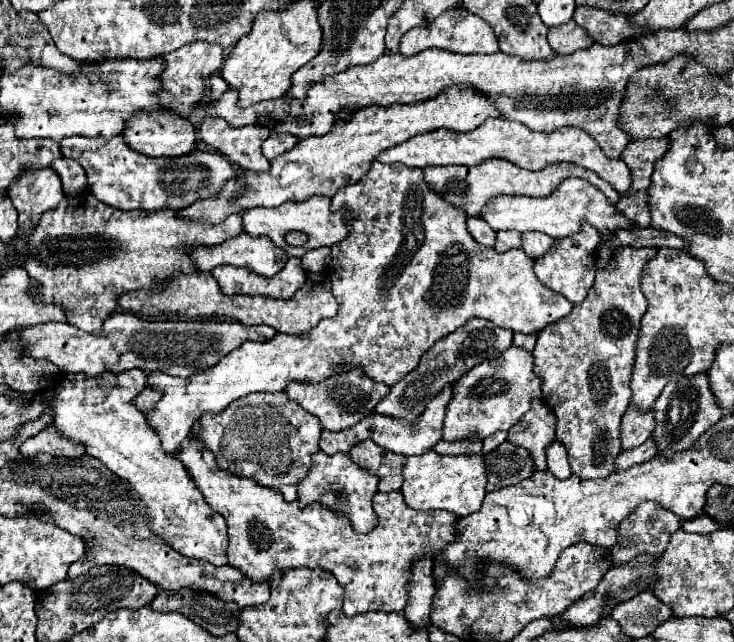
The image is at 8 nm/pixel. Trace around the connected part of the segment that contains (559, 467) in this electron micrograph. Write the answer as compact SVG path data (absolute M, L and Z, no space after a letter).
M554 439L546 447L546 459L548 459L548 471L552 475L556 475L558 479L572 477L572 469L570 469L570 463L568 463L568 453L558 439Z

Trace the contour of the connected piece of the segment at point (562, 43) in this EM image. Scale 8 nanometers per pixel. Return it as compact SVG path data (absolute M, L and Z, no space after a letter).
M568 21L566 25L560 25L558 29L550 29L548 41L554 47L554 51L562 55L592 47L592 39L576 21Z

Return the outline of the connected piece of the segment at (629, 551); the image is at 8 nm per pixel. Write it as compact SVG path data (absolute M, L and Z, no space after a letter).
M646 501L640 503L618 527L618 543L614 547L610 547L610 555L612 555L612 565L626 565L630 561L634 561L638 555L648 555L648 557L660 557L668 545L668 539L674 531L680 529L680 519L676 513L672 513L670 509L664 509L660 503L656 501Z

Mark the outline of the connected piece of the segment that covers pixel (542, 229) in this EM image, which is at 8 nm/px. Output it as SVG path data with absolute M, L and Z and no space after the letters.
M570 177L566 181L560 183L560 187L542 199L536 197L516 197L516 195L502 195L498 199L494 199L494 203L490 203L480 217L494 229L494 231L506 231L506 229L514 229L518 233L528 233L528 231L538 231L538 233L546 233L554 239L564 239L570 237L574 233L578 233L582 229L584 223L590 223L600 235L608 235L616 229L632 229L634 225L616 211L614 205L610 205L610 201L606 201L606 197L602 197L602 193L590 185L584 179L578 177Z

